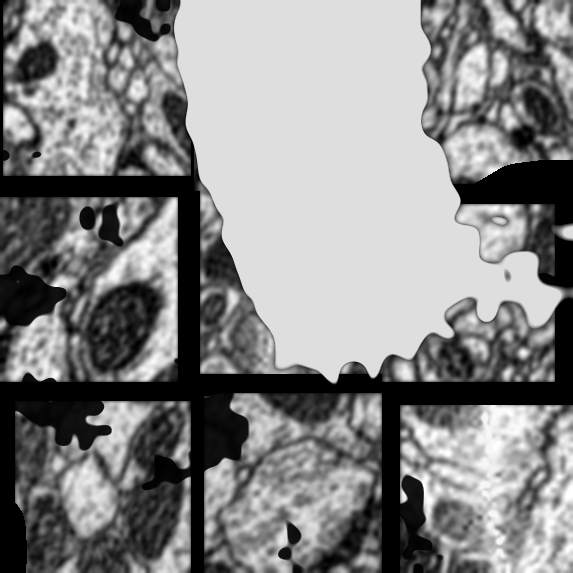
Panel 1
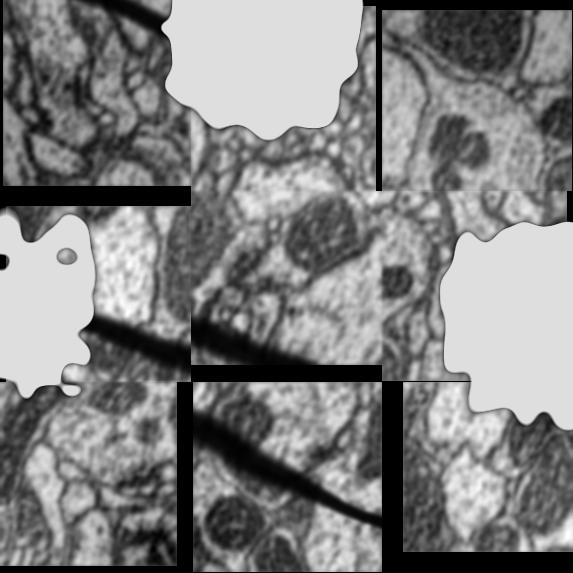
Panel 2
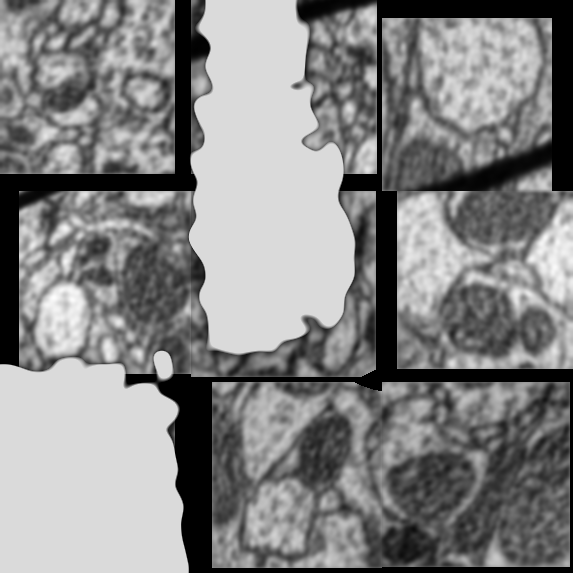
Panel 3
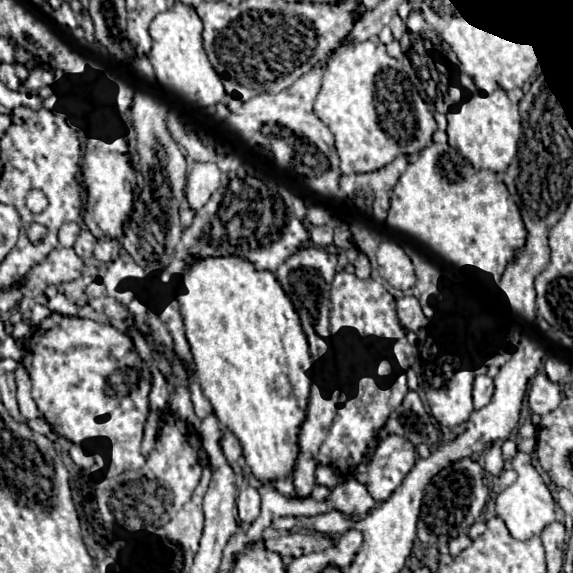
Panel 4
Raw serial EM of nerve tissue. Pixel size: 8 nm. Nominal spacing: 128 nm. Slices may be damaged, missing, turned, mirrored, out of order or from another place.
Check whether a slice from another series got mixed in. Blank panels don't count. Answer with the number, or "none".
none

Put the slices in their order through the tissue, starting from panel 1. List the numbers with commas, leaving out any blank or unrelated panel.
1, 2, 4, 3

